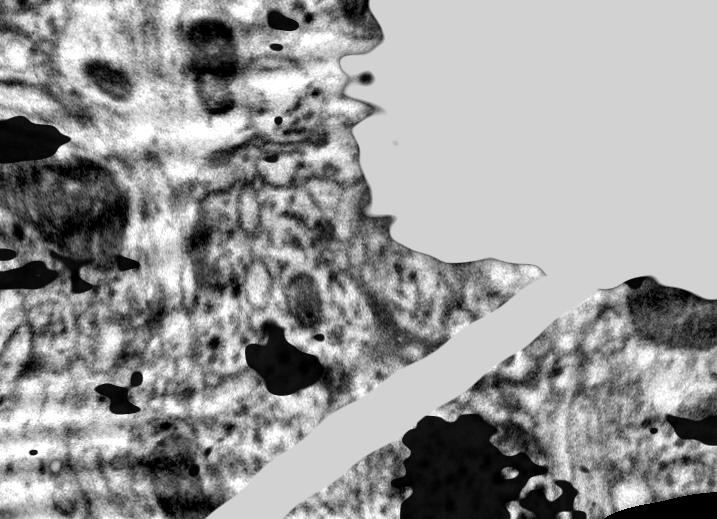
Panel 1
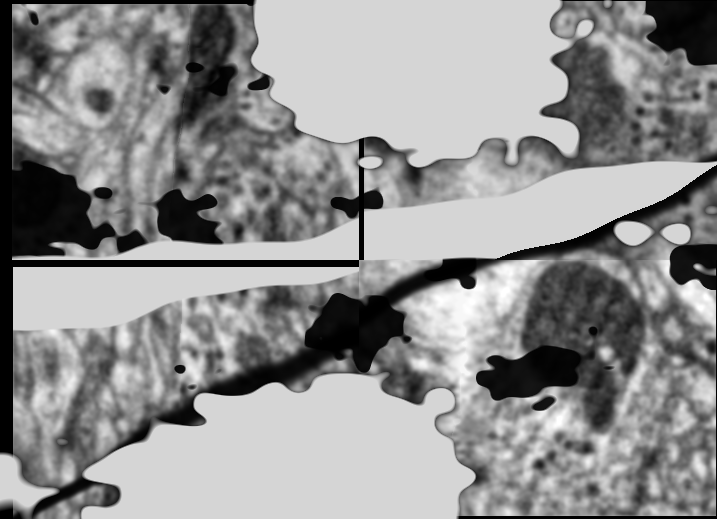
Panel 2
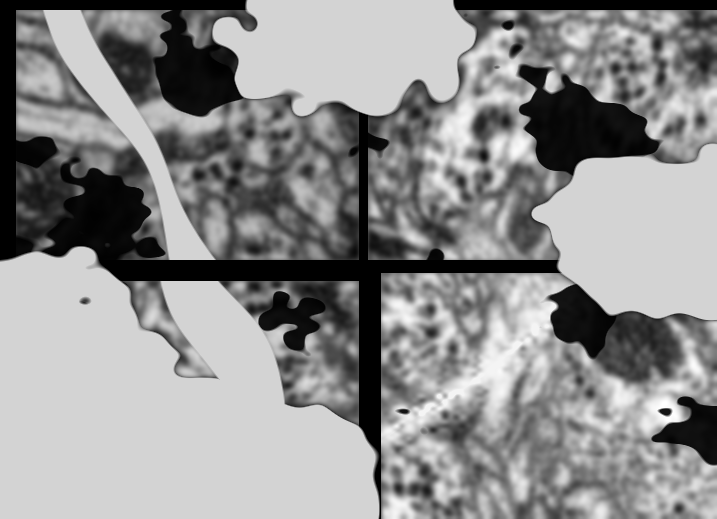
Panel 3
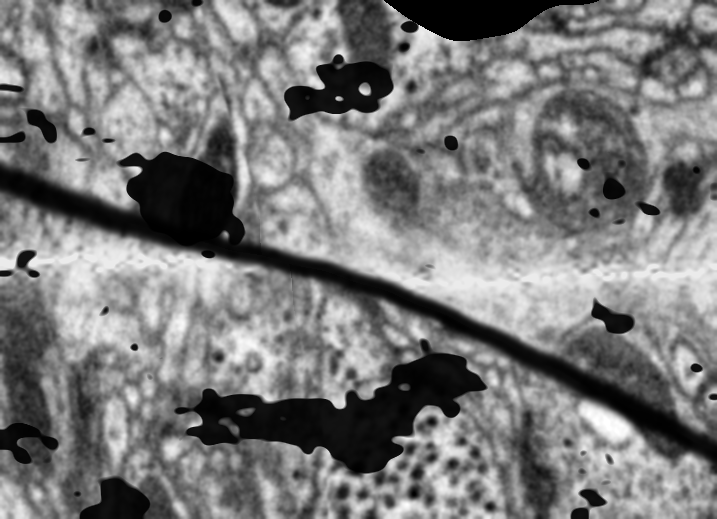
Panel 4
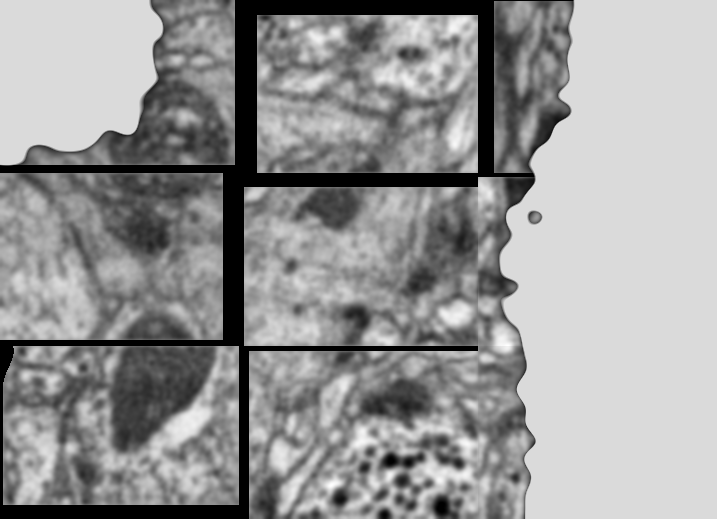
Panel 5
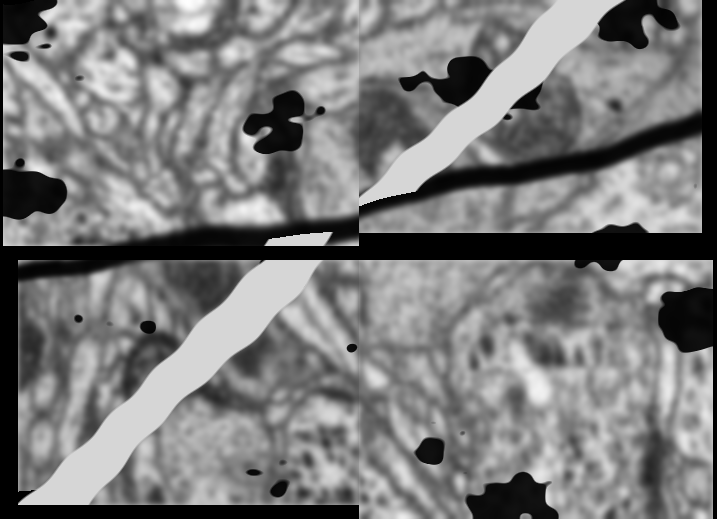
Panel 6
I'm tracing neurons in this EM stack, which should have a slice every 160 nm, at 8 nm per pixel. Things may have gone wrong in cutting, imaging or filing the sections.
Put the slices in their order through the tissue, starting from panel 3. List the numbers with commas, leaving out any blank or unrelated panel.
3, 1, 2, 4, 5, 6

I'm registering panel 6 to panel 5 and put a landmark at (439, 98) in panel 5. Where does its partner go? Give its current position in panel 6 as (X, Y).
(298, 60)

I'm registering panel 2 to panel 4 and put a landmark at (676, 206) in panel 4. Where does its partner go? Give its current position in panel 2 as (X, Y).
(667, 139)

